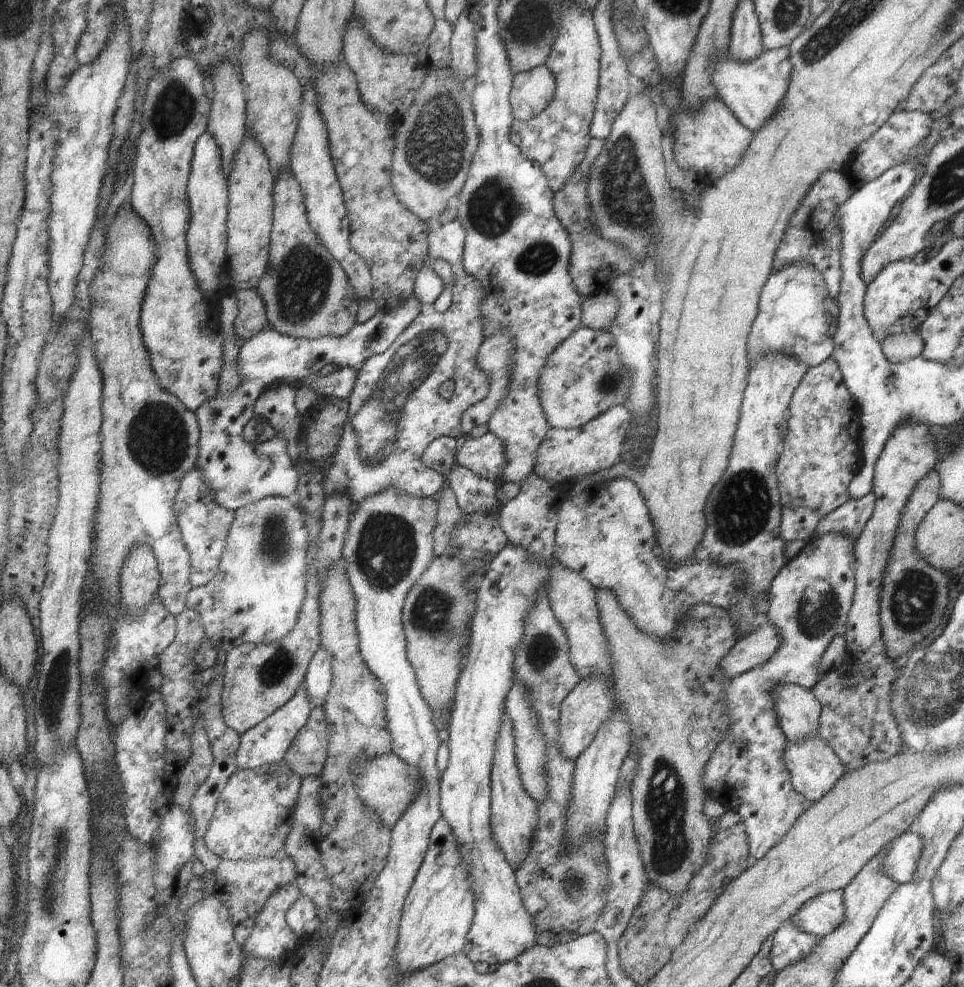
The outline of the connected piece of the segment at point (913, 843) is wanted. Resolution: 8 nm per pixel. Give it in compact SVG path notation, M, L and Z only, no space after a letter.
M905 832L895 837L886 848L882 869L898 885L914 878L914 871L922 851L922 840L916 832Z

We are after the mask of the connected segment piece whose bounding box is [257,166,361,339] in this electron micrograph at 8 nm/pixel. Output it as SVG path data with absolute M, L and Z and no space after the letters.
M290 166L287 168L276 179L270 264L257 288L268 310L269 326L298 339L318 339L329 335L344 337L357 324L361 298L342 264L315 234L302 188Z

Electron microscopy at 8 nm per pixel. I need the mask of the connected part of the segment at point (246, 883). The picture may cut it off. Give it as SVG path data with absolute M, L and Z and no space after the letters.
M278 852L272 859L257 857L255 860L232 861L223 859L213 875L216 876L217 893L223 904L228 906L234 921L234 935L239 944L244 946L254 931L258 914L279 887L295 883L298 868L295 861L285 852Z

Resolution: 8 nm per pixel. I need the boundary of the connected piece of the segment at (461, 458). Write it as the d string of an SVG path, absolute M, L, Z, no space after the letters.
M489 432L477 438L470 436L456 451L456 466L473 470L477 475L501 483L506 461L504 442Z

